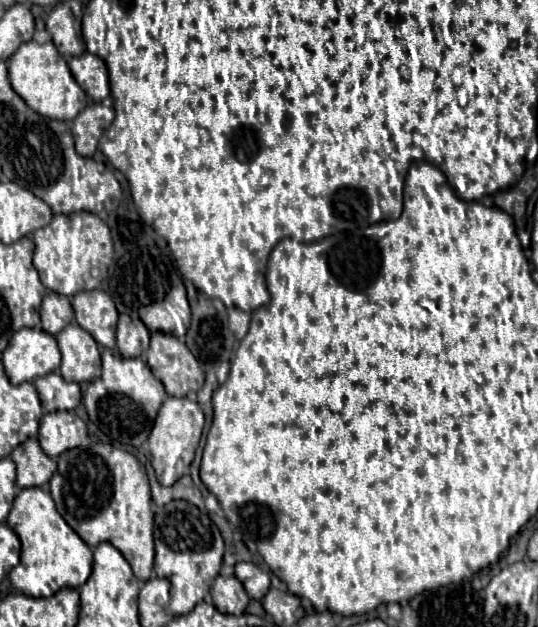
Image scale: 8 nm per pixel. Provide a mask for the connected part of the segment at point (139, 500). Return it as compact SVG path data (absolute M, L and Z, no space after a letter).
M96 442L88 448L72 448L58 456L58 470L50 480L50 494L56 502L56 508L60 516L66 520L66 524L90 546L96 548L100 542L110 542L114 548L122 552L122 556L132 566L138 580L146 582L152 574L154 564L154 512L152 512L152 498L150 498L150 486L148 476L144 468L138 464L138 460L126 452L118 450L110 444Z

